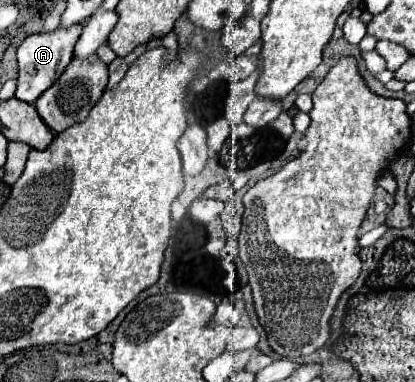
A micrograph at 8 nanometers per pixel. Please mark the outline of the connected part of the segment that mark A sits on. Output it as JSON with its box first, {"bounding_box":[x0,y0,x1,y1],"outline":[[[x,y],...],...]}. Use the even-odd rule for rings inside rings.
{"bounding_box":[16,22,84,102],"outline":[[[84,22],[82,24],[74,24],[70,28],[56,28],[54,32],[38,32],[28,36],[20,48],[18,48],[18,90],[16,90],[16,98],[24,100],[24,102],[36,102],[38,96],[48,90],[54,80],[64,72],[64,68],[68,66],[68,62],[74,58],[74,44],[78,42],[80,34],[82,34]]]}

